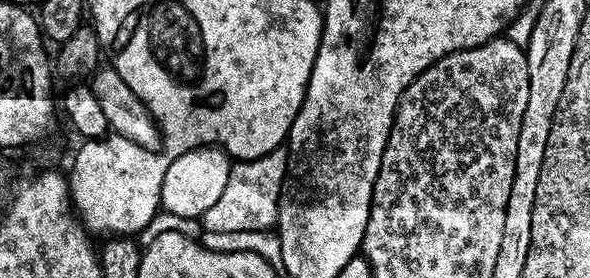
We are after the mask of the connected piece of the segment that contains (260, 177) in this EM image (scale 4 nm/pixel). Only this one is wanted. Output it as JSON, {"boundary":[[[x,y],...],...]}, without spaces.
{"boundary":[[[281,147],[253,161],[237,160],[232,165],[230,179],[218,198],[202,218],[202,224],[212,233],[256,233],[259,229],[272,229],[280,206],[280,191],[286,184],[288,150]]]}

